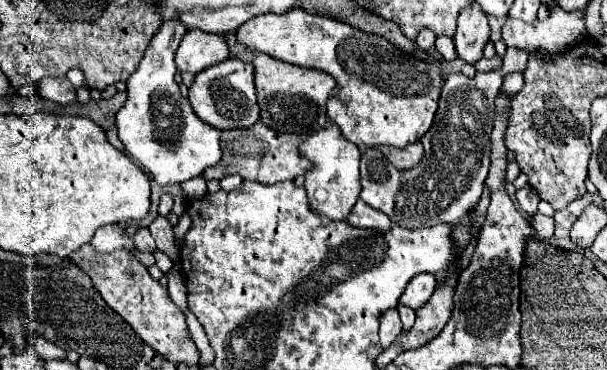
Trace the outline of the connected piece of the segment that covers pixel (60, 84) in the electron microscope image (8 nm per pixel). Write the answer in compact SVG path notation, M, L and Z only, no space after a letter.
M45 77L39 83L39 95L43 99L55 101L59 105L73 105L73 103L77 103L77 89L71 85L71 81L67 77L59 77L59 79Z

